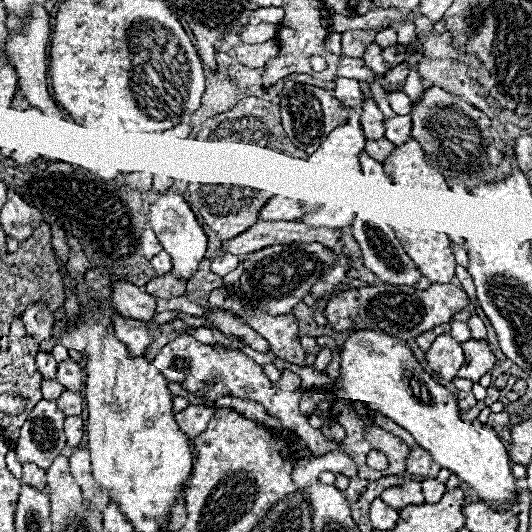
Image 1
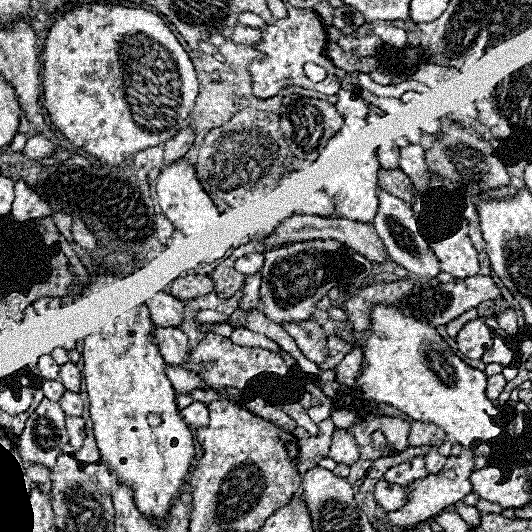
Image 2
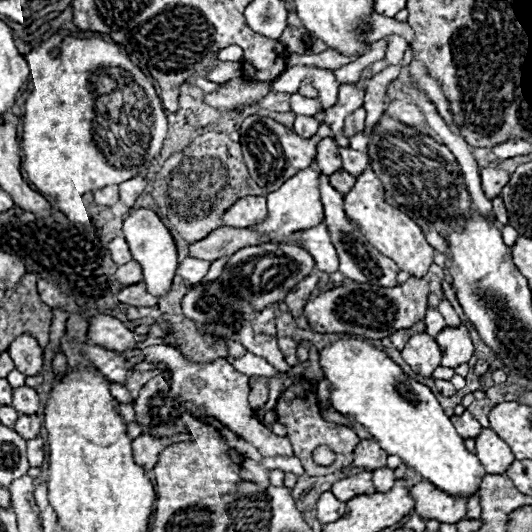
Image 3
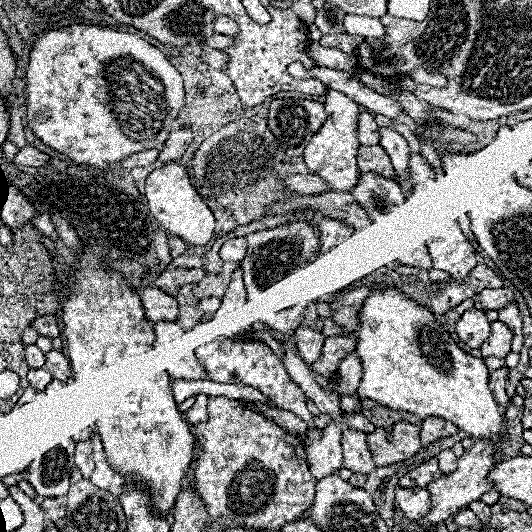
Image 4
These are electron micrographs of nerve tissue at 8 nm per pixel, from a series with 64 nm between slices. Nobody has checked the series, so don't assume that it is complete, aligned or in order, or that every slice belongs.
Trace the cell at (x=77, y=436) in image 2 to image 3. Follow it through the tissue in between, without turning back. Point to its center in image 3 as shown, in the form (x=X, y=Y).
(x=35, y=453)

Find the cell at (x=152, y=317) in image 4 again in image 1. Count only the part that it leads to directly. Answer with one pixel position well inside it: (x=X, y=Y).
(x=129, y=299)

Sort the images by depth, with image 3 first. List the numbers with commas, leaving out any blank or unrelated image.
3, 1, 2, 4

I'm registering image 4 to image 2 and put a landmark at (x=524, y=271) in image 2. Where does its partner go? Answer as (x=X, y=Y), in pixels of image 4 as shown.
(x=521, y=259)

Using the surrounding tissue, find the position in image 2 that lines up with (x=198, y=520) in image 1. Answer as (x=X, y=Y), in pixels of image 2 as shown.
(x=208, y=516)

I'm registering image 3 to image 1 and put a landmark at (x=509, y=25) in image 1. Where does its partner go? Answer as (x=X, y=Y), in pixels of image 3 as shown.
(x=466, y=63)

